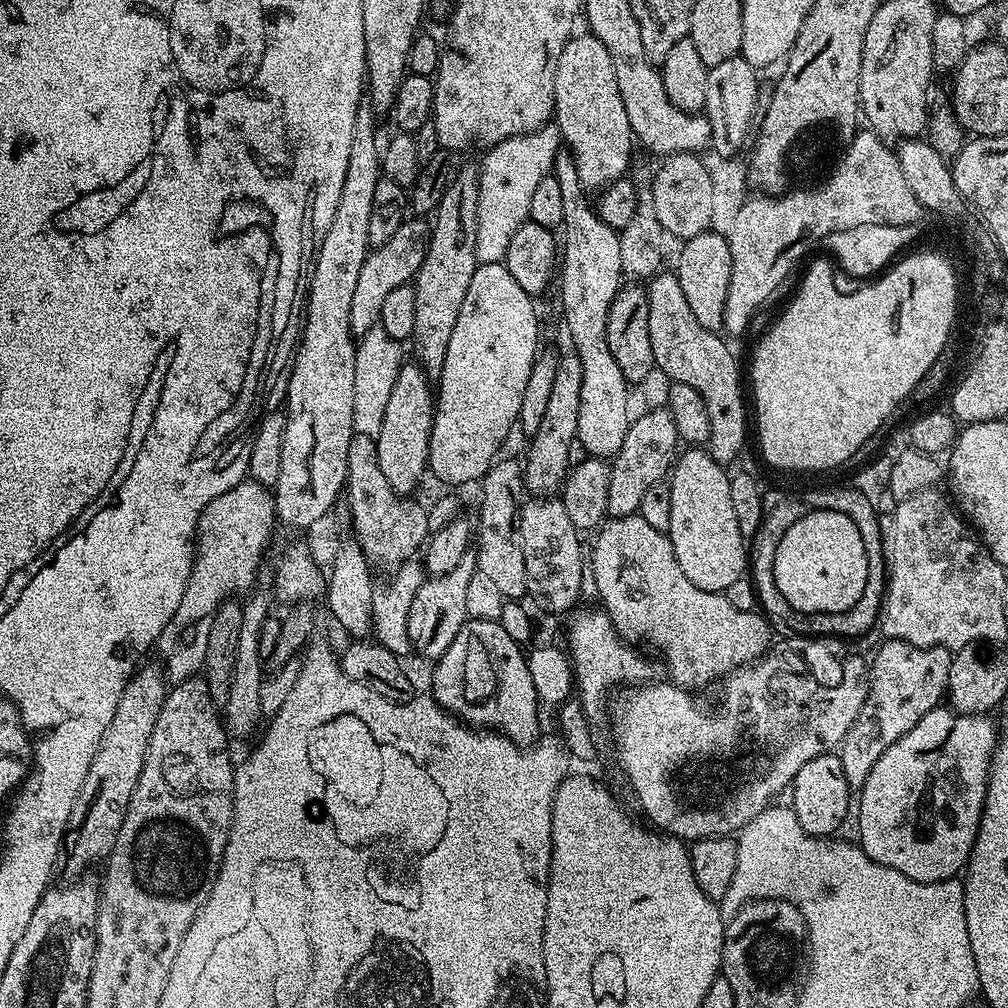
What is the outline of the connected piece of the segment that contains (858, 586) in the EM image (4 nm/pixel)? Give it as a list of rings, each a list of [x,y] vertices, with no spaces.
[[[830,509],[808,510],[778,542],[778,550],[772,555],[772,577],[778,590],[790,606],[799,612],[815,614],[817,612],[845,612],[858,598],[862,598],[867,574],[866,550],[862,546],[862,537],[858,527],[854,526],[846,514],[832,512]]]

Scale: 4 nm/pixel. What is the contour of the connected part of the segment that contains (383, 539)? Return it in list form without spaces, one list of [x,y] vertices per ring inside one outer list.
[[[354,434],[350,438],[346,503],[352,515],[351,531],[356,531],[354,539],[360,544],[369,565],[395,570],[401,564],[409,563],[415,557],[412,555],[423,549],[430,535],[427,507],[405,498],[386,482],[386,474],[382,474],[378,466],[376,441],[366,434]]]

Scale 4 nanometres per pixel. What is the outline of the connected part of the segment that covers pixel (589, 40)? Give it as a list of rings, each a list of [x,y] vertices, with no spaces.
[[[576,34],[566,42],[554,74],[554,102],[554,124],[573,156],[582,188],[603,190],[615,180],[625,179],[632,144],[634,148],[632,127],[630,118],[626,118],[626,106],[622,106],[622,94],[618,94],[614,62],[610,62],[606,46],[596,36]]]

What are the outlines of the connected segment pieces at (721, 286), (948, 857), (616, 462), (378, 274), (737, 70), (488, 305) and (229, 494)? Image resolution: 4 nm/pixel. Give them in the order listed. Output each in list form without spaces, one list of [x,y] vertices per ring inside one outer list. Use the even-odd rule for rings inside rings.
[[[716,230],[698,234],[694,238],[683,241],[680,261],[674,265],[678,282],[682,286],[682,294],[686,294],[686,302],[690,305],[694,318],[698,323],[713,330],[724,327],[724,311],[726,310],[726,290],[730,290],[730,246],[723,235]]]
[[[948,706],[930,710],[898,742],[894,742],[866,778],[860,796],[859,847],[874,862],[906,874],[918,882],[938,882],[959,877],[965,871],[968,855],[980,829],[984,799],[988,793],[988,770],[996,750],[998,728],[984,714],[957,712]]]
[[[667,407],[652,409],[637,420],[631,421],[621,448],[610,460],[612,466],[610,495],[606,501],[609,517],[635,516],[639,513],[646,490],[650,490],[650,486],[661,483],[669,475],[678,456],[676,444],[680,443],[674,418],[669,414]]]
[[[406,218],[389,241],[369,251],[366,262],[362,262],[362,270],[358,274],[358,283],[354,286],[354,294],[350,301],[350,326],[353,337],[362,337],[370,329],[377,327],[386,297],[396,287],[415,281],[422,266],[422,258],[426,258],[431,237],[432,230],[427,219]]]
[[[741,55],[728,58],[726,62],[708,69],[706,106],[703,115],[708,117],[712,127],[711,151],[716,151],[715,155],[719,159],[739,157],[742,152],[740,147],[744,143],[745,145],[749,143],[748,131],[753,131],[752,119],[754,121],[757,119],[756,103],[760,100],[760,84],[756,81],[756,76],[758,76],[757,69],[752,68],[750,62],[746,62]]]
[[[503,263],[499,264],[480,264],[476,269],[474,278],[470,278],[470,290],[466,290],[466,302],[462,302],[462,310],[458,314],[458,322],[454,326],[454,334],[450,334],[450,350],[446,350],[446,362],[444,363],[444,368],[440,371],[438,377],[438,395],[434,400],[434,427],[432,433],[430,434],[430,446],[428,447],[428,472],[431,475],[436,475],[438,479],[444,484],[472,484],[475,485],[477,482],[483,480],[484,475],[488,472],[488,467],[491,466],[493,460],[497,459],[500,447],[504,444],[504,439],[508,436],[508,431],[515,429],[517,427],[517,420],[519,418],[519,407],[522,403],[522,394],[525,393],[526,380],[530,376],[532,364],[535,362],[538,355],[538,347],[536,348],[536,335],[539,334],[540,328],[536,324],[532,324],[536,320],[536,308],[534,305],[533,297],[526,294],[526,290],[522,290],[522,286],[518,286],[518,282],[514,282],[514,278],[510,274],[510,270],[505,268]]]
[[[251,478],[241,480],[230,490],[226,490],[226,494],[210,501],[204,513],[200,516],[198,553],[195,555],[192,573],[188,579],[192,586],[202,588],[200,606],[215,606],[216,608],[222,601],[240,594],[236,592],[245,591],[244,593],[247,593],[253,587],[251,584],[256,580],[256,571],[260,568],[260,559],[263,558],[264,551],[268,548],[268,539],[272,536],[272,527],[277,527],[277,524],[276,501],[273,493]]]

